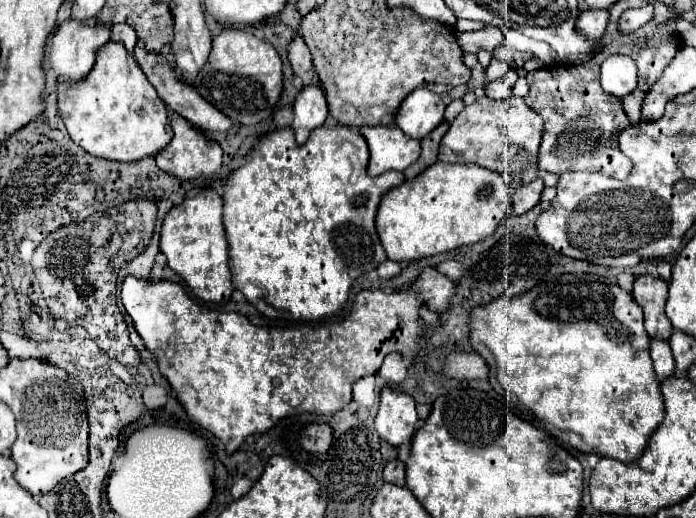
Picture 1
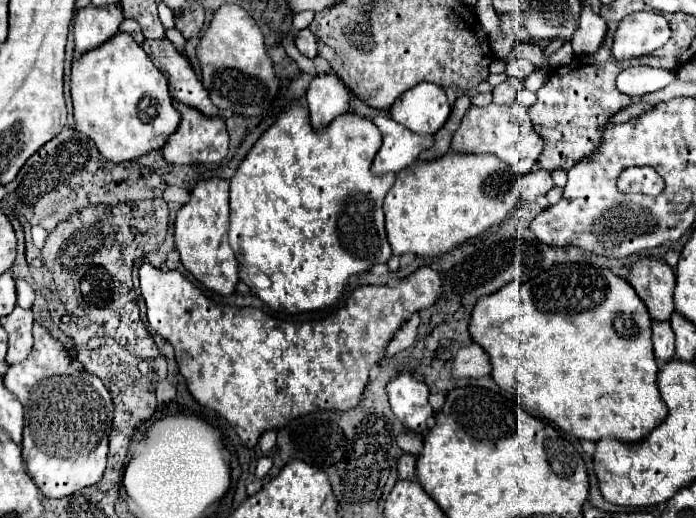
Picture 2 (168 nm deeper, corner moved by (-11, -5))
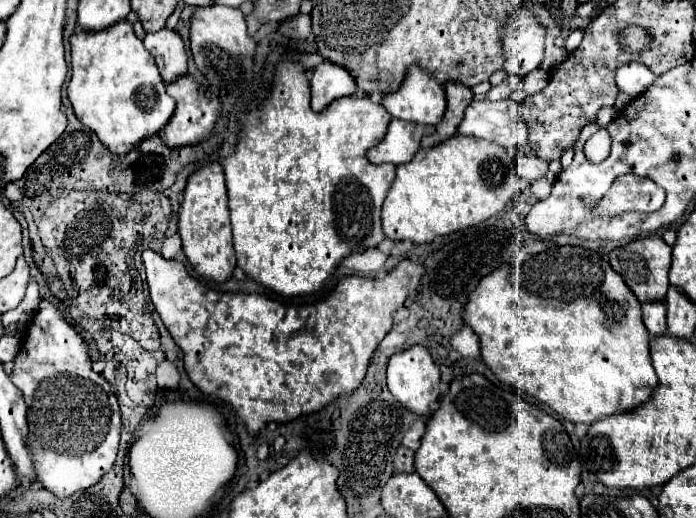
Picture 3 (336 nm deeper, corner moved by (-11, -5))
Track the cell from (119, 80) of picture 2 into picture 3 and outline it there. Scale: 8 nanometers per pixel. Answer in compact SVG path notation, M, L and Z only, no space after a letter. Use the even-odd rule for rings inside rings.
M127 21L115 23L115 27L99 31L99 35L83 35L83 31L73 33L71 67L73 75L67 95L73 111L115 155L127 155L131 147L143 139L157 135L173 117L175 99L167 95L155 59L143 47L143 41L135 37Z

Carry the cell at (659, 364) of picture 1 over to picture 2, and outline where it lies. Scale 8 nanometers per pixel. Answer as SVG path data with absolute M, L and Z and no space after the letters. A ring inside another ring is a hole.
M651 323L653 329L653 347L655 347L655 357L665 363L675 357L675 335L669 323Z

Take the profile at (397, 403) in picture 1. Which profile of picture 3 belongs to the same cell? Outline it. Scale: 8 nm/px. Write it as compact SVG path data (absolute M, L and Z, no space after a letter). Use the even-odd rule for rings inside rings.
M415 345L411 349L395 353L389 359L389 365L387 365L387 387L389 387L391 395L403 407L407 407L411 413L429 417L431 415L431 407L437 401L437 397L439 397L439 393L437 393L437 387L439 387L439 369L433 363L429 351L425 347L421 347L421 345Z

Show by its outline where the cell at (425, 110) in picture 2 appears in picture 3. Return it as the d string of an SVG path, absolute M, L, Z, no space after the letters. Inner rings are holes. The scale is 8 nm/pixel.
M413 67L411 75L407 75L407 83L403 83L403 87L399 87L399 91L395 91L395 95L387 95L387 99L383 99L381 105L395 119L411 121L411 123L419 123L419 125L437 125L445 115L445 91L435 79L427 79L427 75L423 75L423 71L419 71L419 67Z

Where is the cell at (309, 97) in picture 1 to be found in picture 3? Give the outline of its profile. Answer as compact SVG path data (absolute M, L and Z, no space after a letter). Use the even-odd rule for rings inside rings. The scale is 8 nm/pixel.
M323 61L311 75L311 109L321 113L335 99L353 95L355 89L355 79L351 79L343 67Z

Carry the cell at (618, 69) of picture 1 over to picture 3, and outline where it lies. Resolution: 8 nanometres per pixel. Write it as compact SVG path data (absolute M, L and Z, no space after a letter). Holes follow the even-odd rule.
M627 63L617 69L615 73L615 83L619 91L627 93L631 99L639 97L643 91L647 91L655 83L657 75L649 71L647 65L643 63Z

